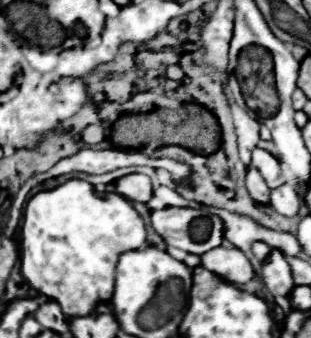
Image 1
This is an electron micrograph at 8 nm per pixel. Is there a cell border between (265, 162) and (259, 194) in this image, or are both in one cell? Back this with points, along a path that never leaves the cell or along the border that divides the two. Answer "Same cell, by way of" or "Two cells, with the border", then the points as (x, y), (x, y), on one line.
Two cells, with the border (251, 167), (254, 167), (256, 168), (256, 170), (260, 171), (260, 174), (262, 174), (262, 178), (264, 178), (266, 184), (271, 189)

